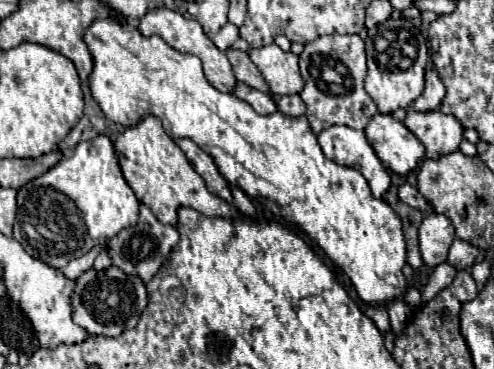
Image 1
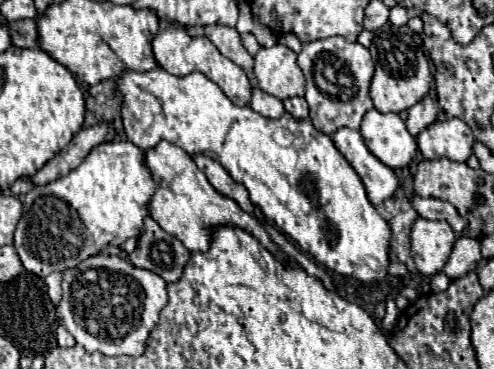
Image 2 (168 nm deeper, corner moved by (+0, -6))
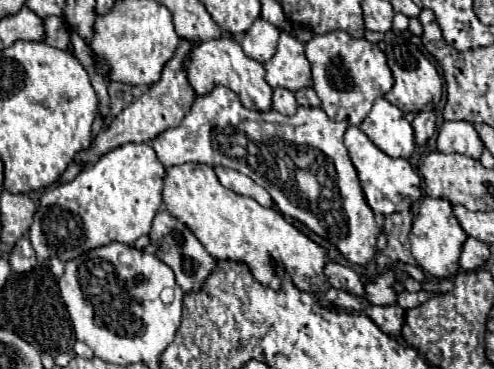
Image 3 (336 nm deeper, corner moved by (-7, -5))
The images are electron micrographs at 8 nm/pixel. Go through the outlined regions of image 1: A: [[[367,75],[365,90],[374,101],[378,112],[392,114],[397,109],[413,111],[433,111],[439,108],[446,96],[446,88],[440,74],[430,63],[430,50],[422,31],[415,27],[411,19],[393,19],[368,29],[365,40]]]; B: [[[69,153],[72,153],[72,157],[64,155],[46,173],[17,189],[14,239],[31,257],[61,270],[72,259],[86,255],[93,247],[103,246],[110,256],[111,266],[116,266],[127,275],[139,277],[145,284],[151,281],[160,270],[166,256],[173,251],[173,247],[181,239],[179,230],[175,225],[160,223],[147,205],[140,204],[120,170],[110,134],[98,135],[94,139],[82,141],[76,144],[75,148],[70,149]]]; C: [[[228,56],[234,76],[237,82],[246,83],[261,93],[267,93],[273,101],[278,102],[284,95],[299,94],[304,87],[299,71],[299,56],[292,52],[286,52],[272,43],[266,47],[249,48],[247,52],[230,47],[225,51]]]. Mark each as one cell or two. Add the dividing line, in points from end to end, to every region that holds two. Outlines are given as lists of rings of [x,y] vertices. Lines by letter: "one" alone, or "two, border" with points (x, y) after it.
A: two, border (430, 64), (424, 71), (423, 89), (411, 103), (410, 108)
B: two, border (140, 204), (138, 218), (135, 223), (122, 228), (104, 247)
C: two, border (247, 52), (249, 59), (278, 98)

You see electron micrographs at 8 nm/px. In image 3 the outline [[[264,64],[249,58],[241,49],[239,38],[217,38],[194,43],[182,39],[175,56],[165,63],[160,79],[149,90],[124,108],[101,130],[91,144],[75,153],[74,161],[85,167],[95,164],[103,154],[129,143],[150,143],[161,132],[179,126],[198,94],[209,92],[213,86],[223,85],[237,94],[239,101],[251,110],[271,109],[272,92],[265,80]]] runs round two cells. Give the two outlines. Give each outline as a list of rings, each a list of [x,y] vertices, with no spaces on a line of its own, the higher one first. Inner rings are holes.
[[[217,38],[194,43],[184,57],[184,69],[196,95],[209,92],[213,86],[223,85],[233,90],[246,108],[260,111],[271,109],[274,88],[265,80],[264,64],[243,53],[239,38]]]
[[[182,39],[175,51],[175,56],[165,63],[160,79],[149,85],[149,90],[142,94],[140,99],[135,99],[129,106],[124,108],[115,119],[101,130],[91,144],[75,153],[74,161],[84,164],[85,167],[95,164],[103,154],[129,143],[150,143],[161,132],[168,128],[179,126],[184,115],[195,99],[196,92],[188,82],[186,70],[184,69],[184,57],[194,42]]]

